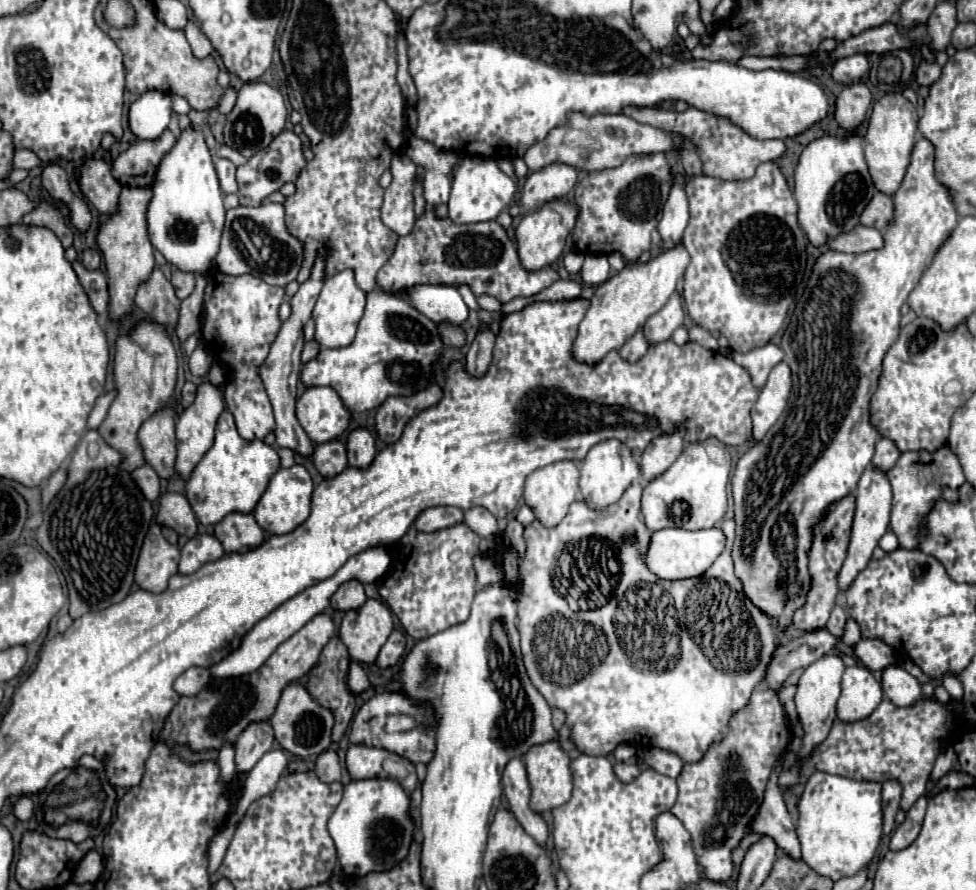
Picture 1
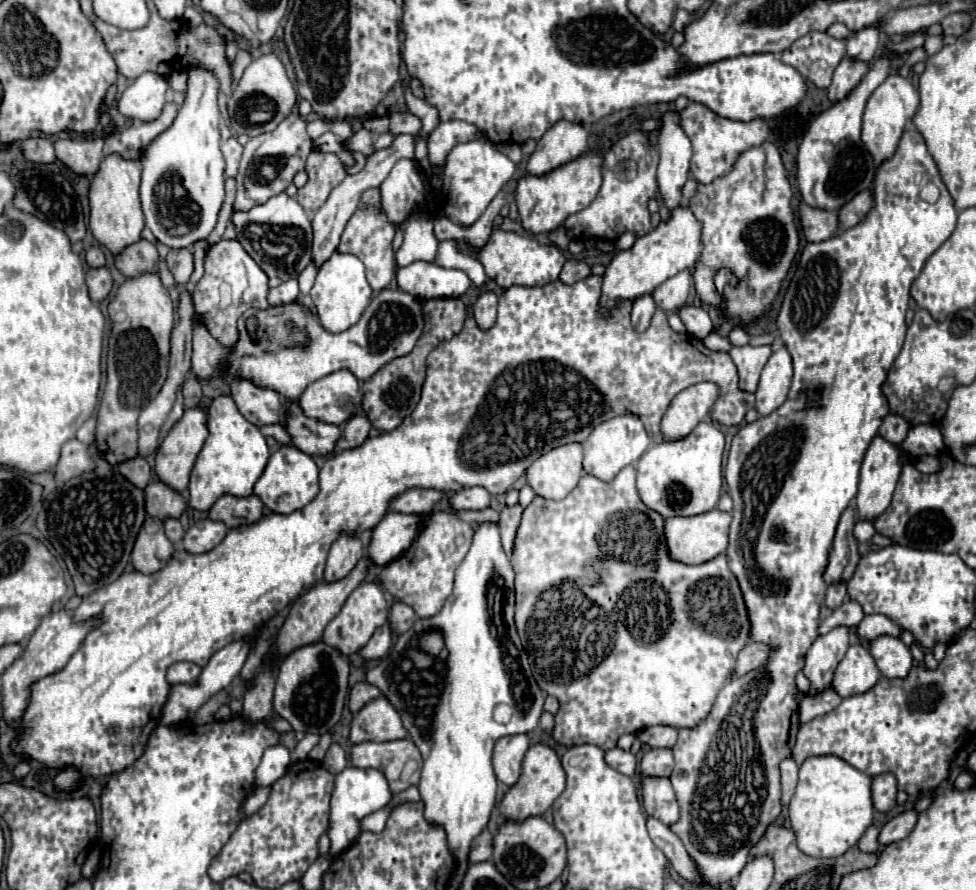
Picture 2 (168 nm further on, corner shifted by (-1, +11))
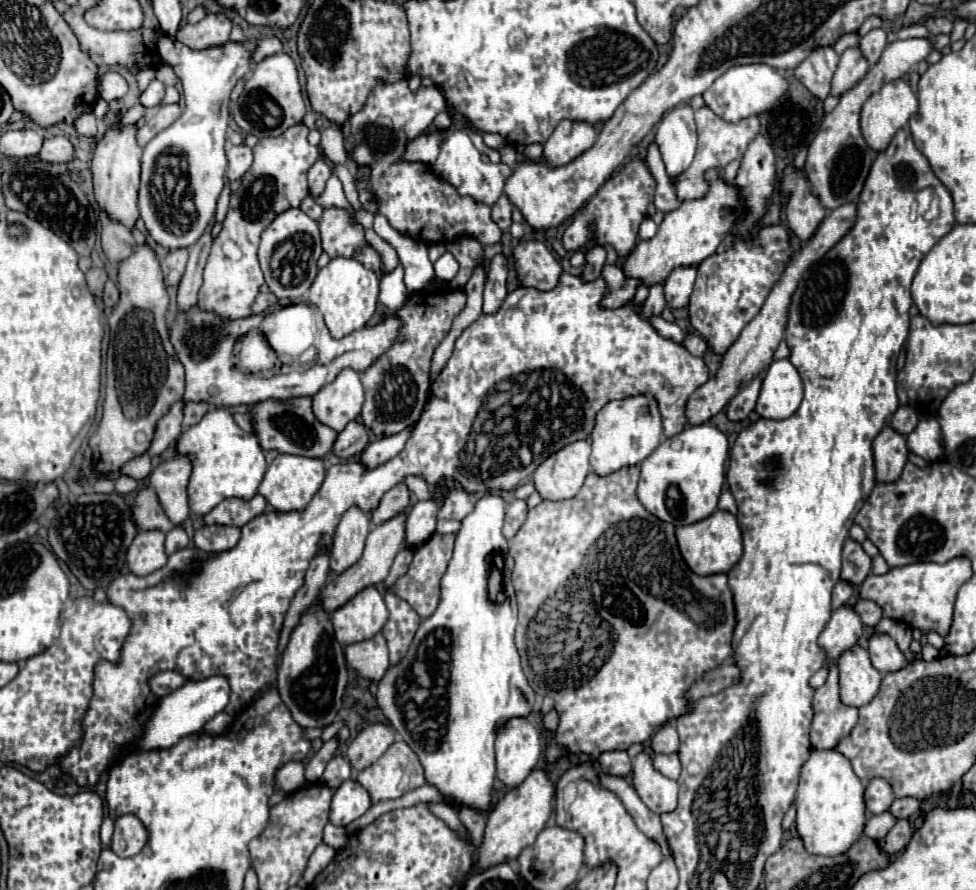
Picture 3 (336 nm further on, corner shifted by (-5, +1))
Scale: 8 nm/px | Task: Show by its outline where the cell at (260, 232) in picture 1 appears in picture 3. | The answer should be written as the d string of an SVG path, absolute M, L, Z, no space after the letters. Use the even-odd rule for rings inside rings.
M291 208L279 214L279 218L275 218L275 222L261 236L259 262L265 274L265 284L277 296L277 300L295 302L307 294L311 282L315 280L317 258L321 256L321 252L323 250L321 250L319 226L303 210Z

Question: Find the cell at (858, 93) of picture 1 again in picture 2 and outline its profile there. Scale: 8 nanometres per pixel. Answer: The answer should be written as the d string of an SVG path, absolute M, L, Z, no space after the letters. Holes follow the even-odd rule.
M843 58L839 62L839 68L835 68L833 82L829 86L829 100L835 104L849 96L849 92L861 84L865 74L869 72L867 64L859 64L859 60L847 60Z

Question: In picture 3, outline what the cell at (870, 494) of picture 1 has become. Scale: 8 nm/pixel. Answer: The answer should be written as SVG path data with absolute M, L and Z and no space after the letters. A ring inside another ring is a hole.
M885 424L883 430L873 440L873 454L875 454L875 472L877 480L883 478L883 482L893 482L899 478L905 462L907 462L907 442L905 436L891 428L891 424Z

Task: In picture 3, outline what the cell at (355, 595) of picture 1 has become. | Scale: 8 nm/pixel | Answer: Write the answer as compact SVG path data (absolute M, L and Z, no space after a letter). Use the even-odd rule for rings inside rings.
M351 506L339 520L331 546L331 570L341 574L349 566L353 566L365 546L365 538L371 530L371 518L365 510Z

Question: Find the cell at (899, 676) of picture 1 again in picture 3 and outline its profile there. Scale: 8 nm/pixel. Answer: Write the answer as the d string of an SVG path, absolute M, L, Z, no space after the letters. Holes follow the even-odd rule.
M873 634L869 638L867 650L873 666L883 674L891 670L901 670L907 664L905 654L895 646L895 640L889 634Z

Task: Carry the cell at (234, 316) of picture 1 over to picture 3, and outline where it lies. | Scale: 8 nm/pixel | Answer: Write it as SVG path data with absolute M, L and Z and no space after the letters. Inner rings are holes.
M297 124L275 138L261 138L257 142L253 166L241 180L241 186L231 194L231 206L223 220L223 228L213 240L211 254L203 272L203 286L199 290L199 308L215 310L223 318L251 316L251 302L263 284L263 272L257 260L261 232L289 208L299 208L309 196L307 172L319 160L319 148L307 142L307 128Z

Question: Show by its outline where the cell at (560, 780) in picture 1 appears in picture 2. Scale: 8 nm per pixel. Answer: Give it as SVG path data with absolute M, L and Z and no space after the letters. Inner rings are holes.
M541 742L533 744L529 746L523 758L523 772L521 772L519 782L513 788L509 788L509 792L505 794L501 802L501 812L505 818L511 818L511 820L525 820L529 816L541 816L555 802L555 798L565 790L565 784L567 784L565 770L561 766L561 758L557 756L557 752L547 744L541 744Z

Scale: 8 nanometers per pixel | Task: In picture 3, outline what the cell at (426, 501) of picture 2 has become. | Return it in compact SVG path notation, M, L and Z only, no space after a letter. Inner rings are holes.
M405 484L393 486L379 502L379 506L371 512L371 524L379 526L387 520L391 520L395 514L411 508L411 492Z

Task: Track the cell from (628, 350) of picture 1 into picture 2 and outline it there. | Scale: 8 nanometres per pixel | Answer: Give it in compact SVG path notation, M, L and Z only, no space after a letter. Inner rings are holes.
M643 296L639 300L633 302L633 310L631 310L631 326L637 330L637 332L643 332L649 328L651 324L651 318L655 314L655 302L653 302L653 296Z

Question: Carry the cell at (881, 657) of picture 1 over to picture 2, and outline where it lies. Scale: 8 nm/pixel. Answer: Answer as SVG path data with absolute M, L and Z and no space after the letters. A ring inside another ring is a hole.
M883 614L865 616L861 620L861 624L857 626L859 638L865 638L869 642L873 642L879 636L901 636L901 632L903 630L897 624L893 624L891 620L887 620L887 616L883 616Z

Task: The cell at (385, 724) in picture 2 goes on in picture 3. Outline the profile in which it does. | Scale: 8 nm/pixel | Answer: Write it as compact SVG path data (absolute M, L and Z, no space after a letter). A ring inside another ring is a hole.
M369 724L365 726L357 738L347 748L347 758L355 772L377 762L385 750L395 742L393 728L385 724Z

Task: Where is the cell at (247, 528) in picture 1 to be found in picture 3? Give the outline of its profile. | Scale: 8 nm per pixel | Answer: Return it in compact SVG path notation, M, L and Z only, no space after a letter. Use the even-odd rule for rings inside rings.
M255 494L251 500L239 500L239 498L227 498L219 502L211 512L203 516L205 524L227 524L227 526L245 526L255 516L263 514L265 510L265 498L261 494Z

